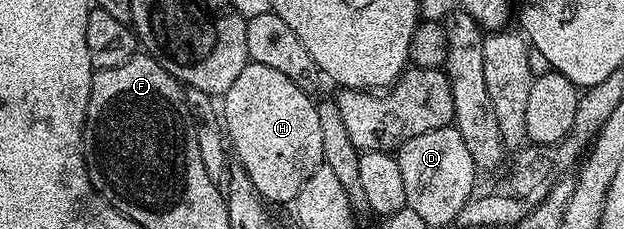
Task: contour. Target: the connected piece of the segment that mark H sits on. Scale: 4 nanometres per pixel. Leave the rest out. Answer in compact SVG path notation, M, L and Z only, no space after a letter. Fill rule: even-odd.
M248 62L236 82L227 90L220 100L220 116L224 121L224 131L228 137L229 147L236 155L237 163L252 178L252 186L258 191L263 201L274 204L289 205L300 194L300 186L312 178L317 168L323 167L324 141L320 130L320 114L318 105L305 92L287 78L280 74L280 70L272 70L272 66L260 66Z

